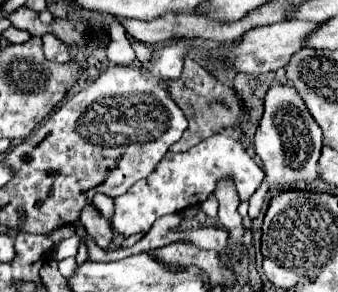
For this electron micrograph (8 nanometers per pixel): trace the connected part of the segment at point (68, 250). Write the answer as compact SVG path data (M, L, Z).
M72 236L65 240L62 240L56 247L54 259L57 262L60 262L61 260L64 260L68 257L73 257L76 255L78 247L79 238L77 236Z

